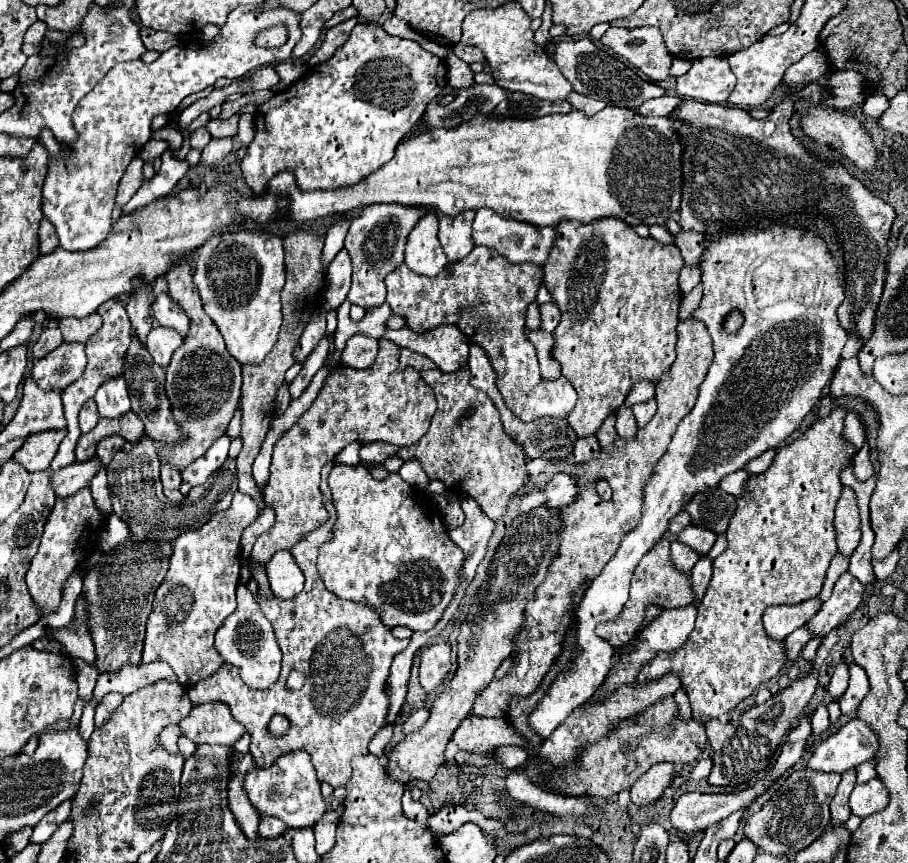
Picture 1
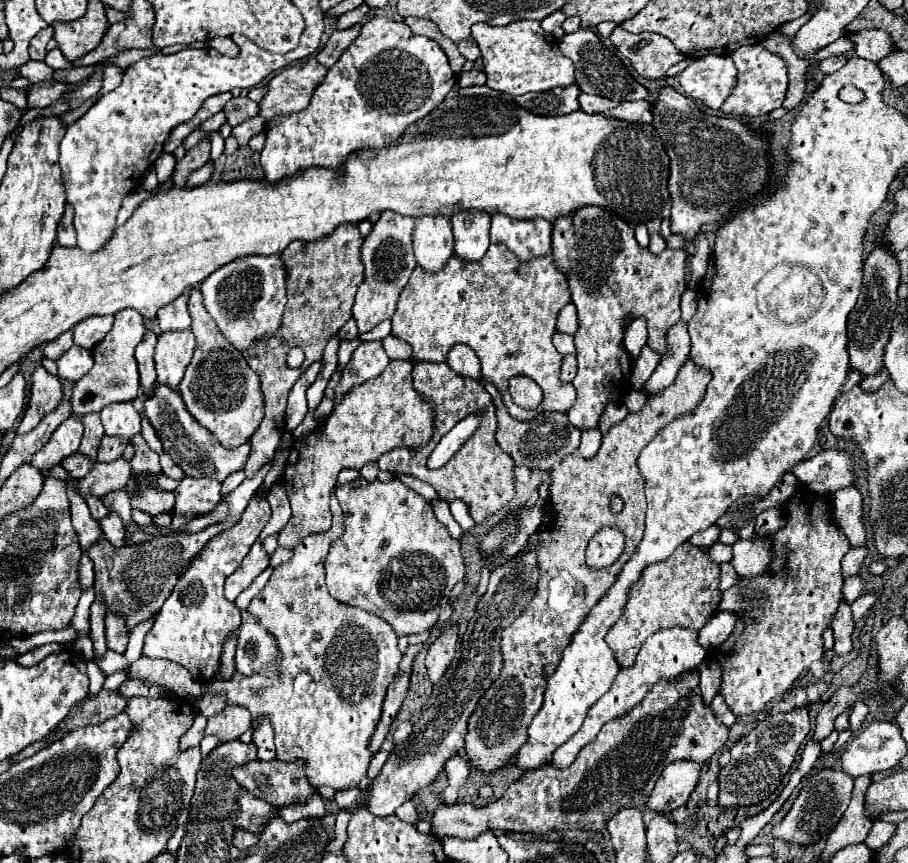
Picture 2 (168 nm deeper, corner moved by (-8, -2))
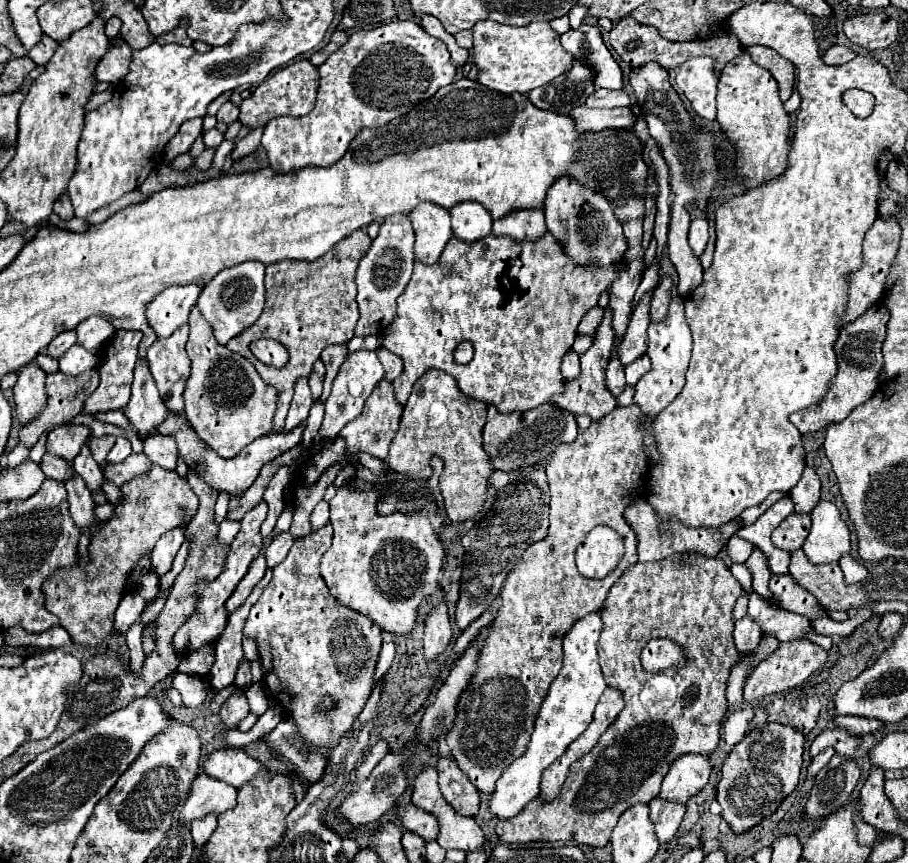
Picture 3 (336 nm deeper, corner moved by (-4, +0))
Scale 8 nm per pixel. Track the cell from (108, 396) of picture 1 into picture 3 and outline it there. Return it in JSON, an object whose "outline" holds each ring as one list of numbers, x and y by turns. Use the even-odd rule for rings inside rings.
{"outline":[[118,437,118,439,116,439,116,445,112,447,112,451,106,455,106,463,108,463,108,465,122,463,130,453,132,453,130,443,128,443,124,437]]}

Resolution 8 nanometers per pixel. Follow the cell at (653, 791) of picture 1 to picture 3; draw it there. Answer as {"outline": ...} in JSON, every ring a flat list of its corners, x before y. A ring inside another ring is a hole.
{"outline":[[686,753,670,765,670,771,666,773,662,781,660,795,668,801,686,803,692,795,696,795,710,779,710,759,706,755,698,753]]}

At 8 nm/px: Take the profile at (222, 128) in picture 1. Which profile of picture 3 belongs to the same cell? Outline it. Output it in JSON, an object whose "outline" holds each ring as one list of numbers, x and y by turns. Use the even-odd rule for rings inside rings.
{"outline":[[308,59,292,61,286,67,274,71,266,81,262,81,254,89,254,93,248,99,242,101,242,107,240,107,242,125,246,125,248,129,256,129,256,127,264,127,270,119,280,117,280,115,300,117,300,115,310,113,314,103,316,103,318,81,320,81,320,75,318,75,316,67]]}

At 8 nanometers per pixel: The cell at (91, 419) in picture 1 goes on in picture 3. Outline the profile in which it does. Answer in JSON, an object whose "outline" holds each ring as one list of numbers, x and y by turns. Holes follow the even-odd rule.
{"outline":[[88,445,82,447,82,451,78,453,78,457,72,461,72,467,78,475,82,475,82,479,86,481,86,487,90,489,90,493,98,493,102,483,104,483,104,475,102,475,102,469,100,465,90,457,90,449]]}

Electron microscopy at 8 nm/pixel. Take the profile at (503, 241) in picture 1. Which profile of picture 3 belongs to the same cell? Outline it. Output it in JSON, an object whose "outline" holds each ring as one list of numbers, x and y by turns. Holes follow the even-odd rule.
{"outline":[[522,209,496,219,492,225,494,235,506,235,514,241,534,241,546,233,542,209]]}

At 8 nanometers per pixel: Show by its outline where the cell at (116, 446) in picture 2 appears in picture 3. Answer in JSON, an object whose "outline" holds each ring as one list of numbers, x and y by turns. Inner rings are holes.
{"outline":[[112,435,92,437,92,439,90,439,88,447,90,447,92,457,96,459,96,463,100,463,100,465,106,463,106,461,104,461,104,459,106,459,106,453,110,453,110,449,114,447,114,443,116,443,116,437,112,437]]}

